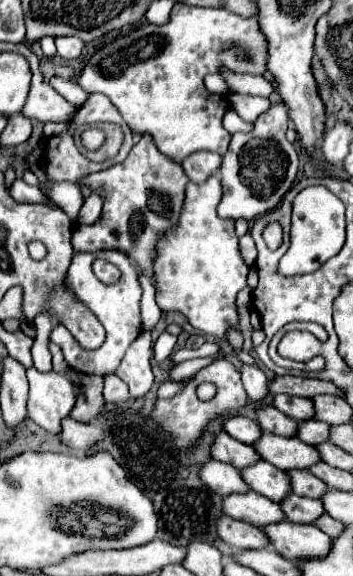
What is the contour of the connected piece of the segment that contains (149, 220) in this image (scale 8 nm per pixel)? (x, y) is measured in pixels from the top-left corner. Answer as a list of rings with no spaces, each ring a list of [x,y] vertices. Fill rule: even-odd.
[[[143,135],[137,145],[133,145],[131,153],[123,163],[117,163],[105,171],[85,175],[79,185],[87,185],[93,193],[103,199],[103,211],[97,223],[93,225],[77,225],[73,231],[73,249],[75,251],[101,251],[101,249],[117,249],[129,255],[129,261],[137,265],[137,269],[147,275],[151,285],[153,281],[153,259],[157,239],[171,231],[177,225],[183,199],[185,185],[189,183],[179,163],[173,163],[163,153],[157,151],[153,139]]]

